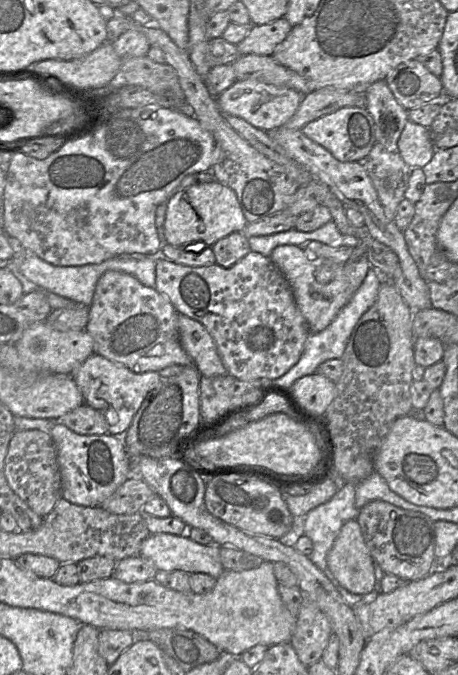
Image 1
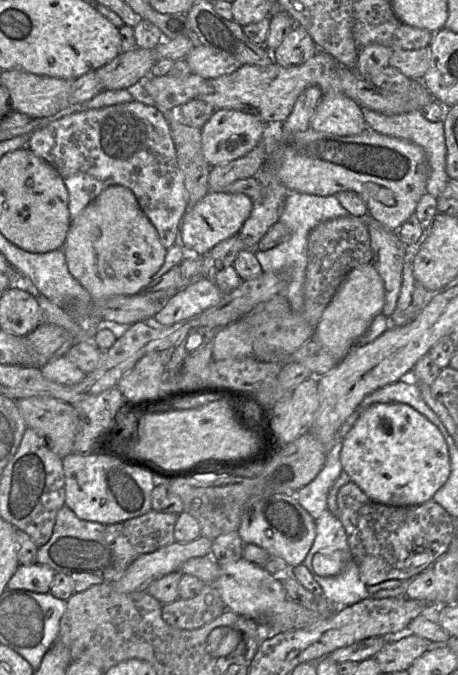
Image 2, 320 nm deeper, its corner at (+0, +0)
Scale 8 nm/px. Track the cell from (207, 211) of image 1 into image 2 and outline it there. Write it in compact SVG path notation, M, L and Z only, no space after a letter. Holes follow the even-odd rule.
M208 192L199 202L191 205L180 222L180 243L189 254L205 255L218 243L237 235L253 208L252 200L244 194Z

